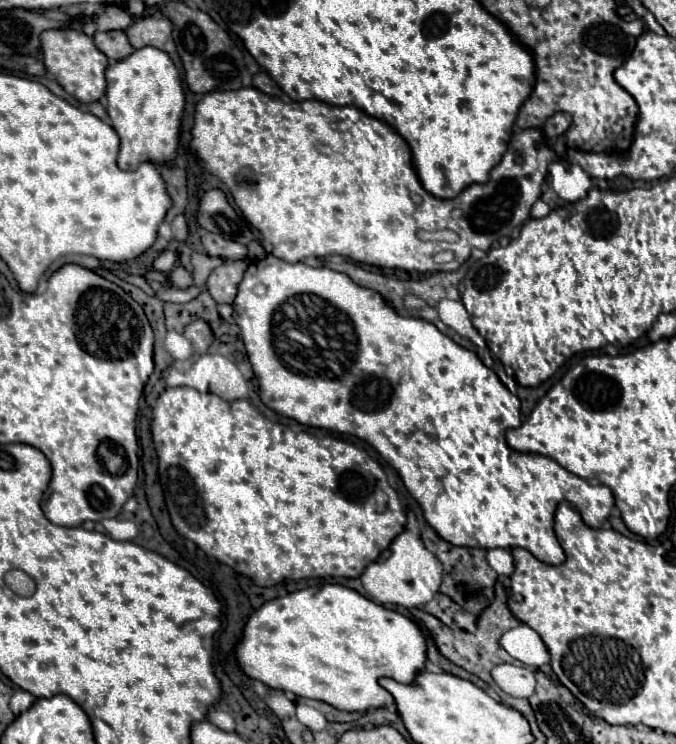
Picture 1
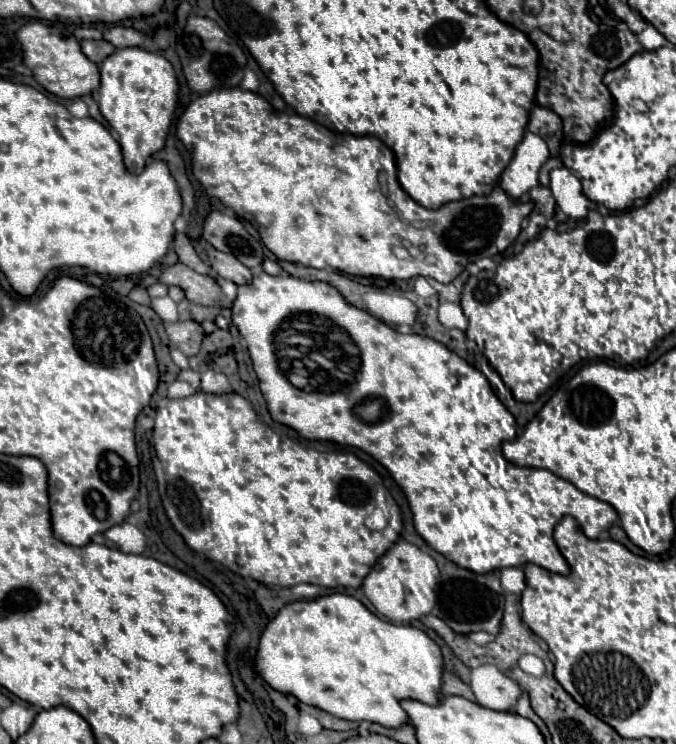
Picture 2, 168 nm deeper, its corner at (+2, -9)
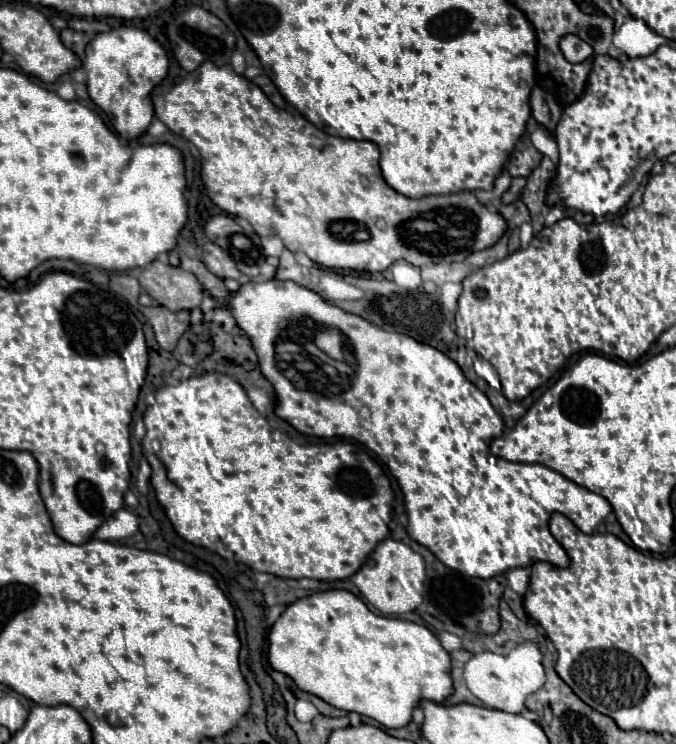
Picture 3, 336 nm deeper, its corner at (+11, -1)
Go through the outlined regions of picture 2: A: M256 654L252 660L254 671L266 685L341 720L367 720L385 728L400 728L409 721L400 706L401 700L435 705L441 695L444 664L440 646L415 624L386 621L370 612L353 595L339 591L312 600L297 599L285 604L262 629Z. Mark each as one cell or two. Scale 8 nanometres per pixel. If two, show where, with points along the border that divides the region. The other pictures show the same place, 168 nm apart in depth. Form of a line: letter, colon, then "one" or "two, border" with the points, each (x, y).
A: one

